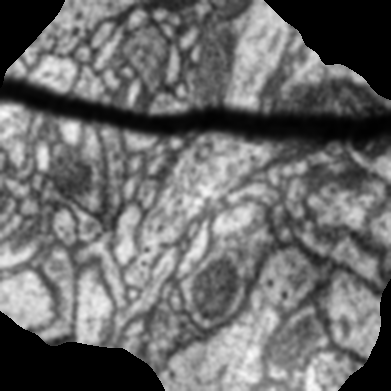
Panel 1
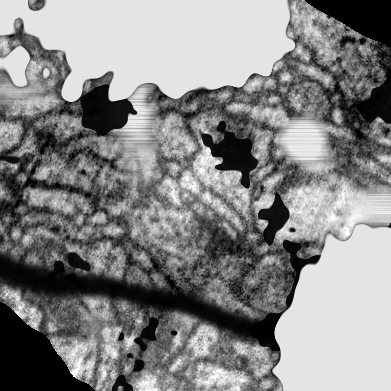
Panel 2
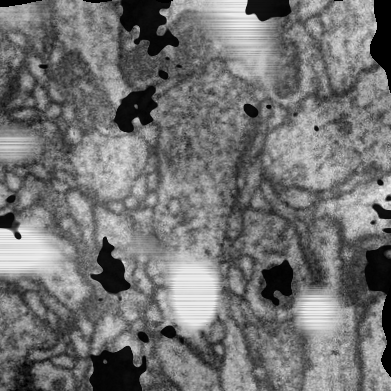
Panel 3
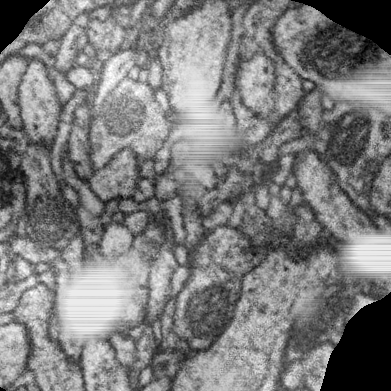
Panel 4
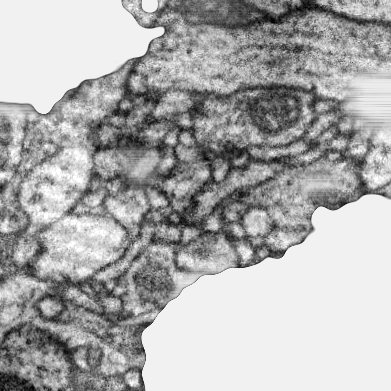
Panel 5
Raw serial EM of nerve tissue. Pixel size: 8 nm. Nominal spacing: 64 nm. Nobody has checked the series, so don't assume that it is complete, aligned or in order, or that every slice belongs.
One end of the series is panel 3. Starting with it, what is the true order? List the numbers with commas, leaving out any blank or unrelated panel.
3, 1, 2, 4, 5

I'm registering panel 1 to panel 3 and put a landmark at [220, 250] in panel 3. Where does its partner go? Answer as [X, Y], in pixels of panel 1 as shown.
[203, 216]

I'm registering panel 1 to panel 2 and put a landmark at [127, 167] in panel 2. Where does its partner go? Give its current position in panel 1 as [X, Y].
[157, 190]

